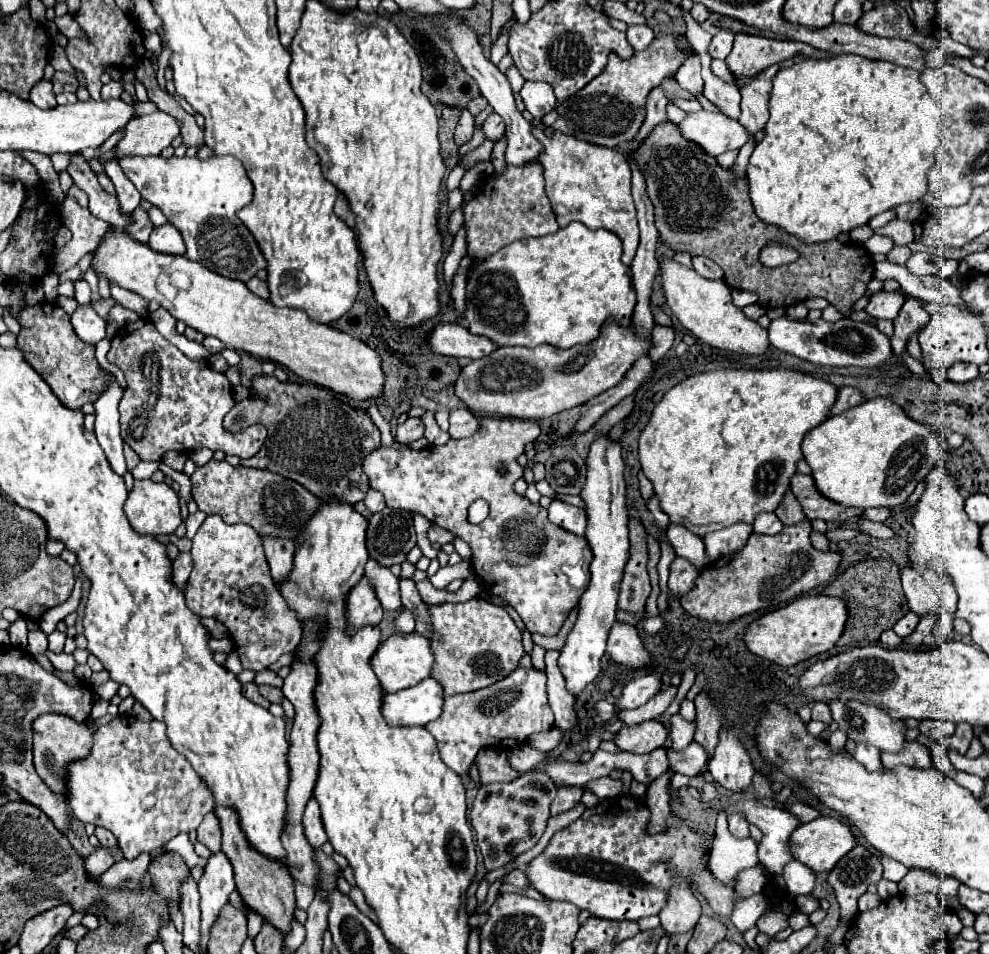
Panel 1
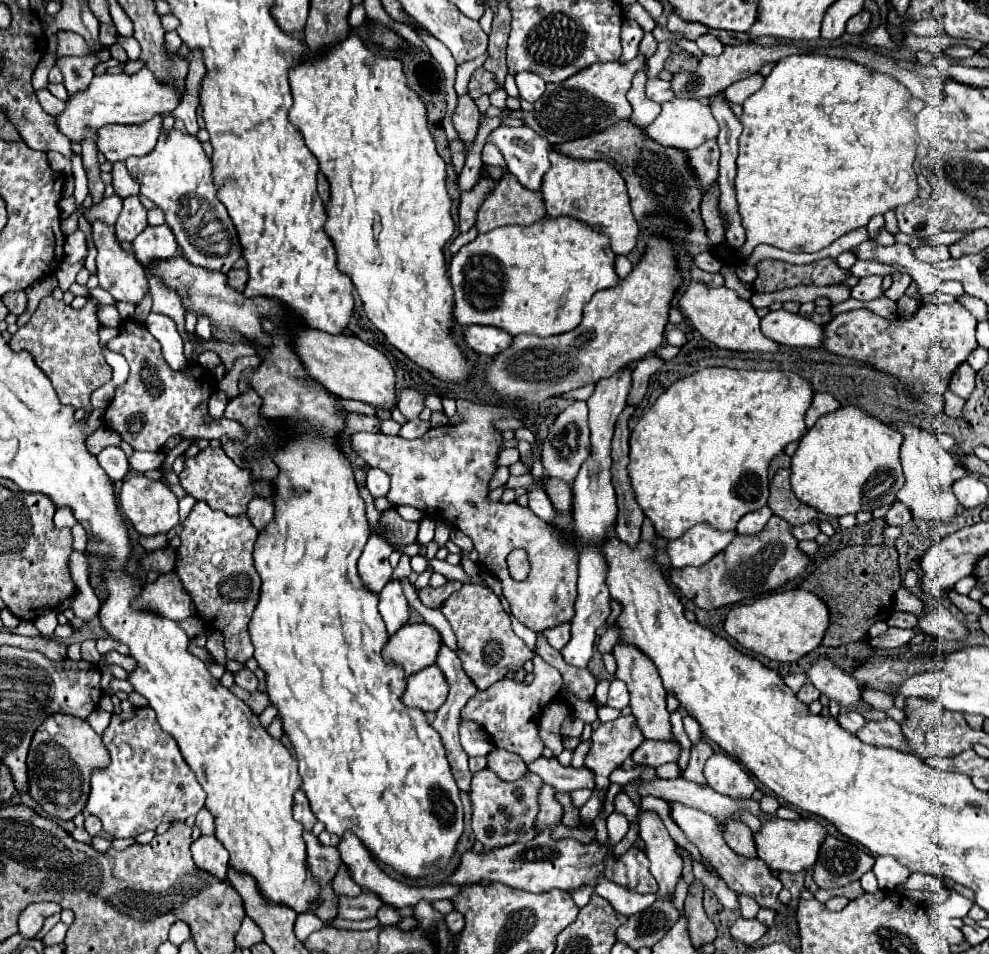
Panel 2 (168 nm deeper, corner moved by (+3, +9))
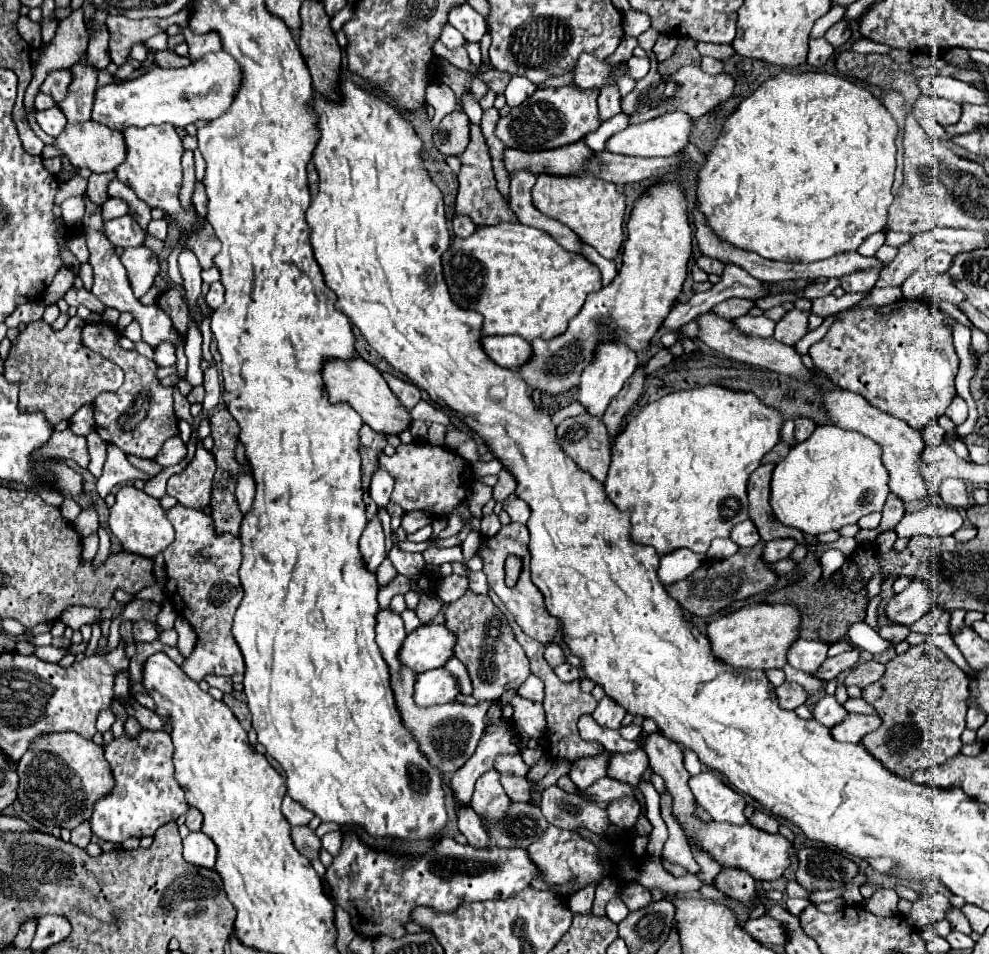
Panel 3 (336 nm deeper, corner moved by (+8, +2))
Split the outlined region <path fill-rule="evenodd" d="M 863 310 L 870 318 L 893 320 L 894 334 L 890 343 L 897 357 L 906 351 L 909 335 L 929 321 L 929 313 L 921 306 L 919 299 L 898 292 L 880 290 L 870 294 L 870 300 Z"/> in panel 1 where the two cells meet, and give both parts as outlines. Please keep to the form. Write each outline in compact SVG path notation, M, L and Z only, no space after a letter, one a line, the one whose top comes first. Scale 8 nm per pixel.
M880 290L870 294L870 300L863 310L870 315L870 318L876 318L876 320L894 320L899 315L904 300L905 294Z
M905 296L899 315L893 320L893 332L890 340L893 354L897 357L902 355L907 348L909 335L914 334L917 329L928 324L929 313L921 306L921 301L911 296Z

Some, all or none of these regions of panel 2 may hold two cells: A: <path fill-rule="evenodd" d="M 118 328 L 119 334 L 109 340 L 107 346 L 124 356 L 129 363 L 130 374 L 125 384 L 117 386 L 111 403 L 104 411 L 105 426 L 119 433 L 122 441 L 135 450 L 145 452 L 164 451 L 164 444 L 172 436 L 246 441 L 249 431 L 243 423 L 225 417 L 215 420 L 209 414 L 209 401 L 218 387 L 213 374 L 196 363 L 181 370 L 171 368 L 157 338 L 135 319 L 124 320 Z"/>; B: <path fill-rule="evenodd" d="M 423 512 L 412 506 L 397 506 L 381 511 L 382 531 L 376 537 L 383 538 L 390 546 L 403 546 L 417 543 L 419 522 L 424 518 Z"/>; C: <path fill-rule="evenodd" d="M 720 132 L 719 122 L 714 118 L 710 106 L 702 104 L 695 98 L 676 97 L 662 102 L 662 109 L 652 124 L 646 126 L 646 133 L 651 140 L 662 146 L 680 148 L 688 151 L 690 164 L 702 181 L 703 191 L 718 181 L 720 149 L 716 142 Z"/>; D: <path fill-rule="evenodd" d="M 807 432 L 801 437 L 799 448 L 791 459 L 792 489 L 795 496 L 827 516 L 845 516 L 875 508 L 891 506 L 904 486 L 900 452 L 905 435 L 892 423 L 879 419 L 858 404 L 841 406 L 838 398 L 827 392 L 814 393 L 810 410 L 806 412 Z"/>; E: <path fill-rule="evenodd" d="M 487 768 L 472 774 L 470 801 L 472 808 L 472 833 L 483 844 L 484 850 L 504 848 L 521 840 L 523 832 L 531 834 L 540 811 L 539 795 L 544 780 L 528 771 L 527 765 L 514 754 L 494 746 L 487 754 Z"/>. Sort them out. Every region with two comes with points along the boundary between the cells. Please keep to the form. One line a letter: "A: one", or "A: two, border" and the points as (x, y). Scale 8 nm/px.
A: one
B: two, border (396, 507), (396, 510), (404, 519), (418, 522)
C: two, border (715, 139), (707, 139), (688, 151)
D: two, border (841, 406), (824, 413), (809, 429)
E: two, border (487, 768), (507, 781), (517, 779), (528, 771)

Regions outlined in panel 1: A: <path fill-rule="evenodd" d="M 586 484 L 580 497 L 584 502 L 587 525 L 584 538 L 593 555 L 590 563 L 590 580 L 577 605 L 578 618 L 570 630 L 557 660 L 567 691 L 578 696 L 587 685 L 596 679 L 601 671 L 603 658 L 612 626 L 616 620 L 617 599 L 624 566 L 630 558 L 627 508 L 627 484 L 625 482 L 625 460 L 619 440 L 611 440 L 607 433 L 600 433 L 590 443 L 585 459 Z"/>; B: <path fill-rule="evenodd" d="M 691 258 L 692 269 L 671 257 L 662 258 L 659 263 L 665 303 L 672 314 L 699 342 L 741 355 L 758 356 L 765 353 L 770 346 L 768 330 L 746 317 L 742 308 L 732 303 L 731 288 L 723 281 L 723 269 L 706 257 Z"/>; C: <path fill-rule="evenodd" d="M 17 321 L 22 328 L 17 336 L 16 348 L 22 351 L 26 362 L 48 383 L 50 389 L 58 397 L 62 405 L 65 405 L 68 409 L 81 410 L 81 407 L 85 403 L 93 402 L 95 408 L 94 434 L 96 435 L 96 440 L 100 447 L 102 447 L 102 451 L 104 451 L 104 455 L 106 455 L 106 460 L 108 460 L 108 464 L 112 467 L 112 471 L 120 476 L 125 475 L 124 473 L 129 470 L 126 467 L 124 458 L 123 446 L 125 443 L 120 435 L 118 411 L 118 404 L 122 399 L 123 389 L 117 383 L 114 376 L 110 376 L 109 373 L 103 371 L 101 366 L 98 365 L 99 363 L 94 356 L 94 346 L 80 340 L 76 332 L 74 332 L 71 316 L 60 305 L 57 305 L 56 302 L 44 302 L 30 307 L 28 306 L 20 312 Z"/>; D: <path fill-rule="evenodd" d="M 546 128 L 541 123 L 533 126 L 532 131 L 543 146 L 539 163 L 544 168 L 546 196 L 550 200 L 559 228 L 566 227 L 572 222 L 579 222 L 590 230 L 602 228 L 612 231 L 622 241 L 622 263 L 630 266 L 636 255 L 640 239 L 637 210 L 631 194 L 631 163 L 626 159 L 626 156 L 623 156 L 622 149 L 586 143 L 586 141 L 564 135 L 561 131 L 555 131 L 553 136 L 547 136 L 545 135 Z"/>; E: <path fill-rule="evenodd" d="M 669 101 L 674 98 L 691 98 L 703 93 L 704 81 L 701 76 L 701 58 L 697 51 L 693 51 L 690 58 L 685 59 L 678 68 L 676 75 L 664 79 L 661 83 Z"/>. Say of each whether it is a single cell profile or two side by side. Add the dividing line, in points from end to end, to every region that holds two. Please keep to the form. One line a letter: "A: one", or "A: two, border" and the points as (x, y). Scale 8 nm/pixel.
A: one
B: two, border (692, 268), (706, 278), (722, 280)
C: two, border (110, 376), (106, 387), (93, 402)
D: one
E: two, border (675, 76), (674, 78), (678, 84), (692, 96)

